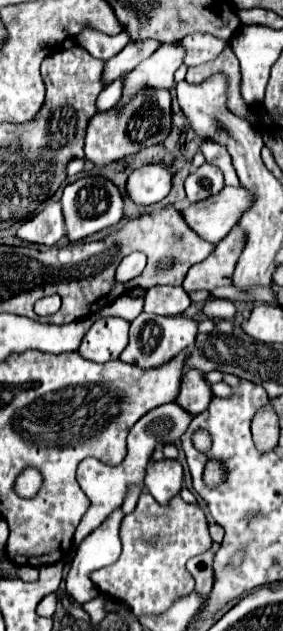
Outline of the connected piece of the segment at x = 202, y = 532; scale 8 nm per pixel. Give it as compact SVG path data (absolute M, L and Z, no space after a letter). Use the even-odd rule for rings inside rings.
M144 491L140 495L136 509L122 519L120 539L122 539L120 559L110 567L104 567L104 569L90 573L90 579L102 593L128 605L136 615L160 615L160 613L168 611L176 599L192 593L194 591L194 577L186 571L184 565L190 557L200 555L212 547L206 515L198 505L186 503L180 495L172 497L166 505L160 505L148 491Z

